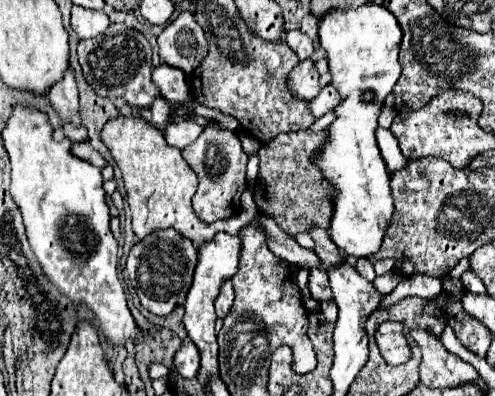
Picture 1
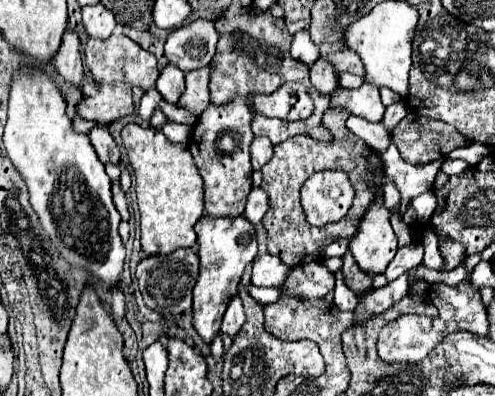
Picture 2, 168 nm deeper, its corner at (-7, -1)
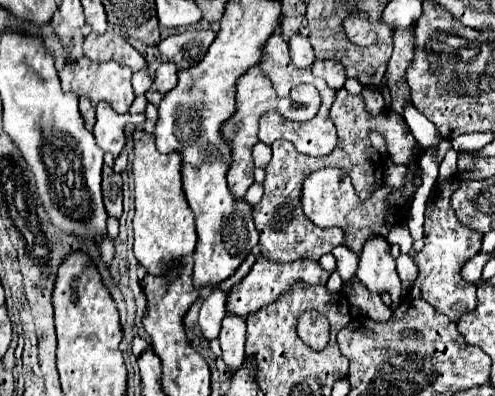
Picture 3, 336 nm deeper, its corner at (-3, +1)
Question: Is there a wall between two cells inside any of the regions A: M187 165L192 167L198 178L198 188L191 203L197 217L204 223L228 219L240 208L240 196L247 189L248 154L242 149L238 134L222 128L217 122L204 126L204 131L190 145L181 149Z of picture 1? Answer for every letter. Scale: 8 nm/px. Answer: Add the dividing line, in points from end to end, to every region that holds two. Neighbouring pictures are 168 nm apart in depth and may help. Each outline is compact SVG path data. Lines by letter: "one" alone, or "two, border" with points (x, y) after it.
A: one

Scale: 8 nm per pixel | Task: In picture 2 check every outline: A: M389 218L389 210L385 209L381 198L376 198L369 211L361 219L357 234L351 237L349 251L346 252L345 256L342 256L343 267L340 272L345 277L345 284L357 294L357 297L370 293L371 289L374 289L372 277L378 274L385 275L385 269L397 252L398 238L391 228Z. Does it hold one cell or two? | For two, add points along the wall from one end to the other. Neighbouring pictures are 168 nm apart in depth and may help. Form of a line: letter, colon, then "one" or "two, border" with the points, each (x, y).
A: two, border (350, 250), (355, 264), (371, 277)

